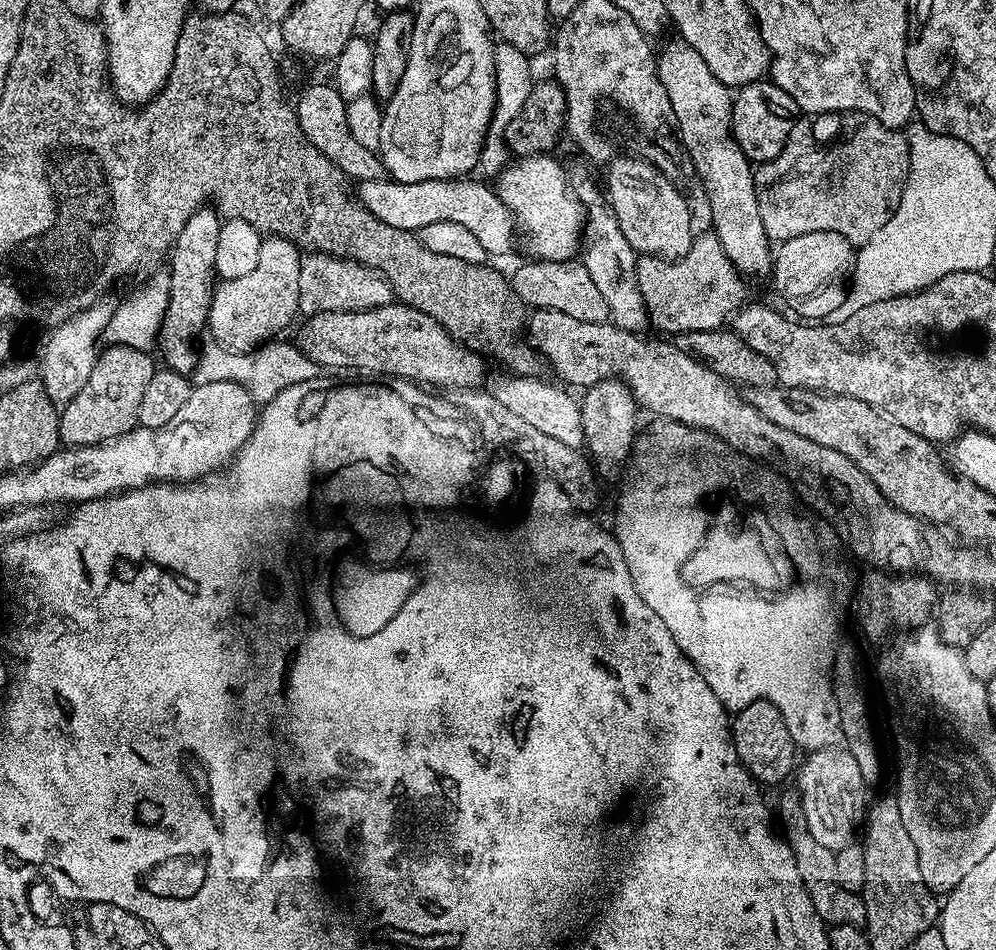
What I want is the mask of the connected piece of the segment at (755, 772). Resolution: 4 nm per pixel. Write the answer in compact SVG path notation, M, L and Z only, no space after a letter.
M765 700L750 702L750 706L731 717L730 723L734 750L744 769L757 784L780 784L787 776L789 779L793 775L798 764L798 749L790 738L790 730L786 730L786 724L773 704Z

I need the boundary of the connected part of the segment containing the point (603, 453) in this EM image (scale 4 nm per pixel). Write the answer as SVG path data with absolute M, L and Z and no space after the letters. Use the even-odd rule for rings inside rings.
M619 378L599 379L579 397L578 403L586 451L598 465L599 471L608 472L611 468L618 467L623 460L625 463L631 457L638 439L638 431L636 432L638 405L627 384Z

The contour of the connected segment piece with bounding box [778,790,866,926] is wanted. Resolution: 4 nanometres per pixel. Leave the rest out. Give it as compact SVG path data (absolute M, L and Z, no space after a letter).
M789 790L789 792L781 794L778 820L779 823L780 820L784 823L782 835L794 854L794 862L798 862L798 875L802 877L802 886L806 886L806 894L810 894L810 902L814 902L814 910L820 919L828 926L834 924L863 925L866 918L863 899L857 893L848 892L842 886L838 886L838 882L834 878L835 851L822 846L822 842L818 842L818 838L814 838L814 834L810 834L810 830L806 826L806 816L800 806L799 792Z

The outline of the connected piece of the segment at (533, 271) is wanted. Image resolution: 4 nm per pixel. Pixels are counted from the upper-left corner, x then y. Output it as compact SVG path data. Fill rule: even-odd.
M573 258L570 260L538 260L527 261L510 272L510 287L521 305L534 310L570 314L570 318L578 318L578 322L605 323L609 319L605 298L597 284L590 278L590 271L583 262Z

